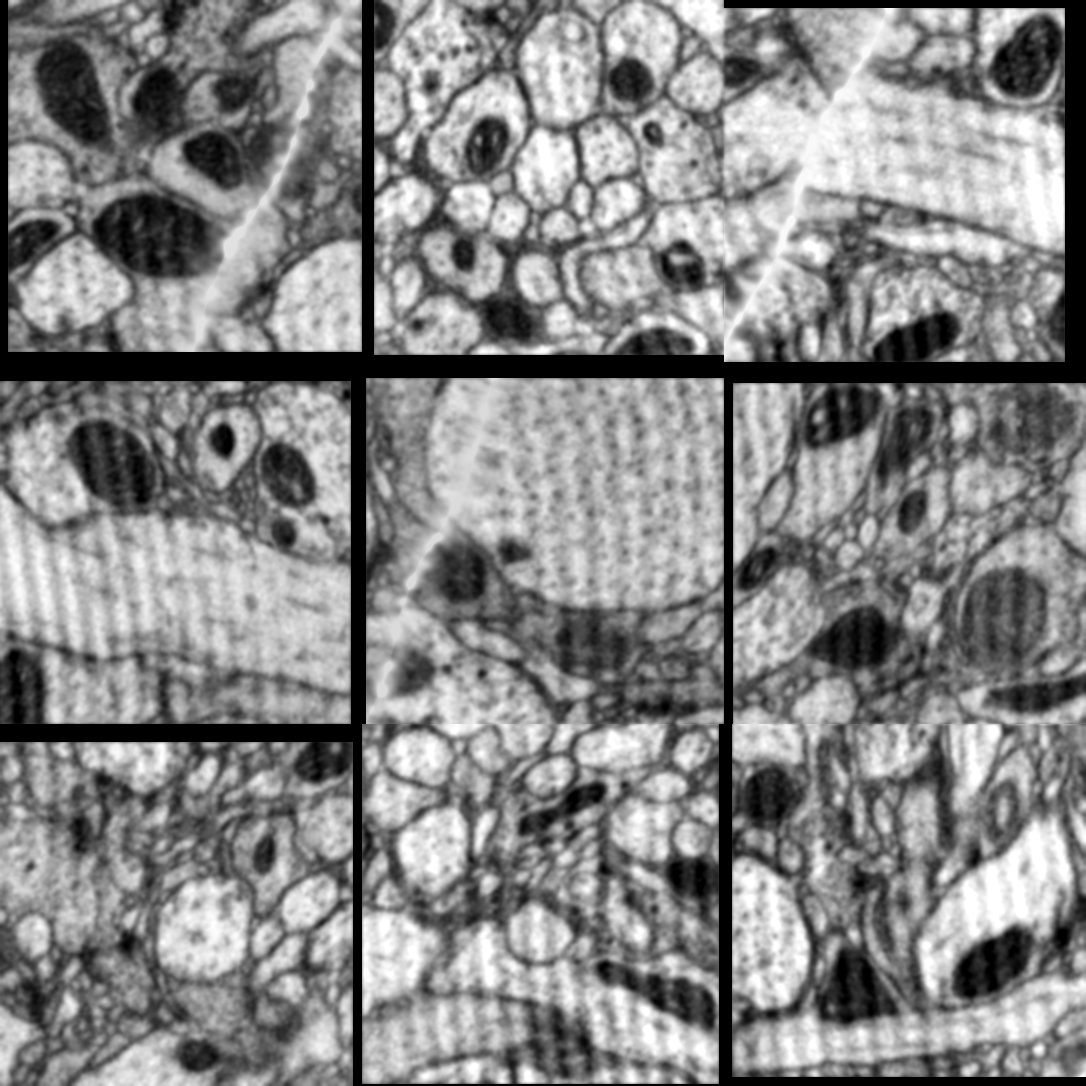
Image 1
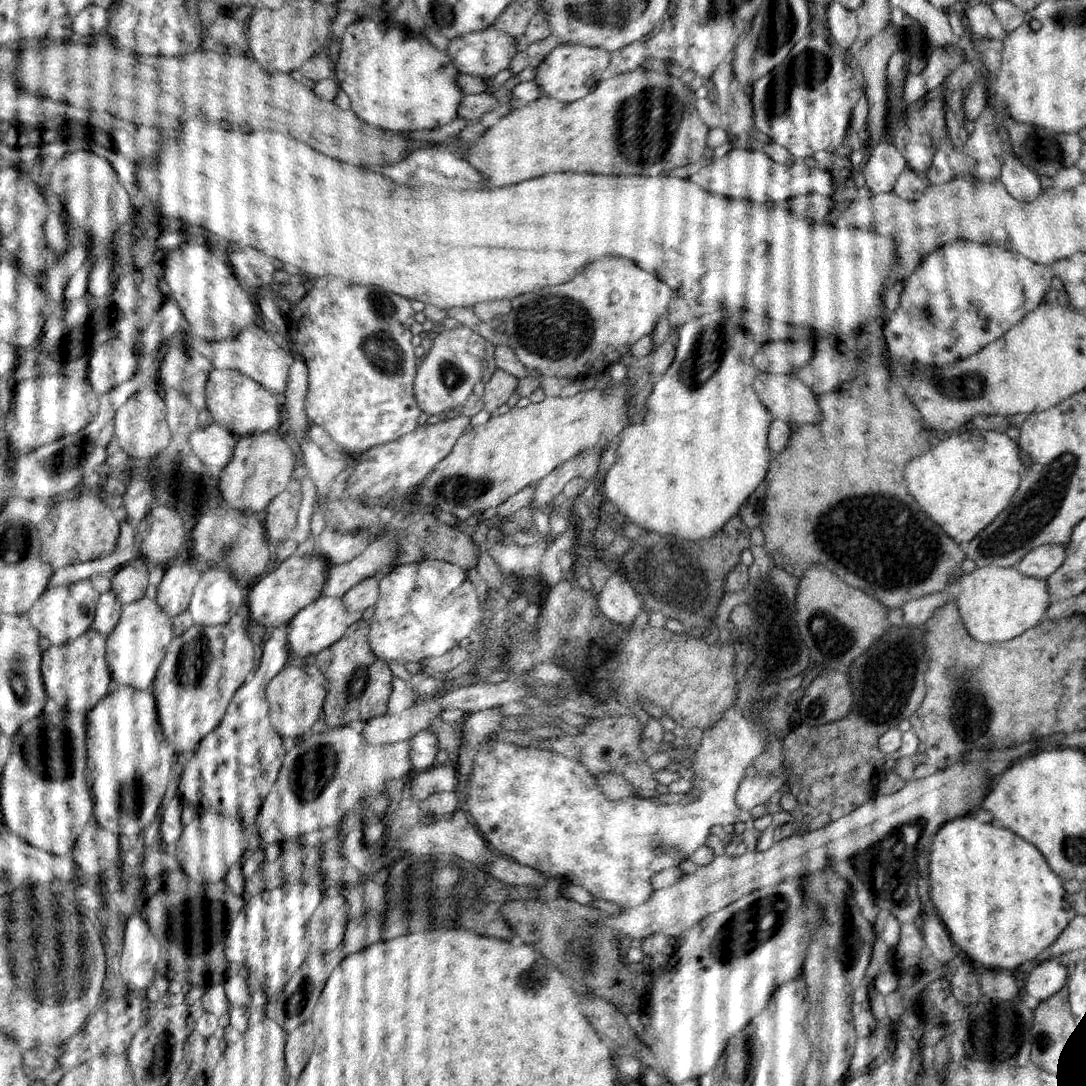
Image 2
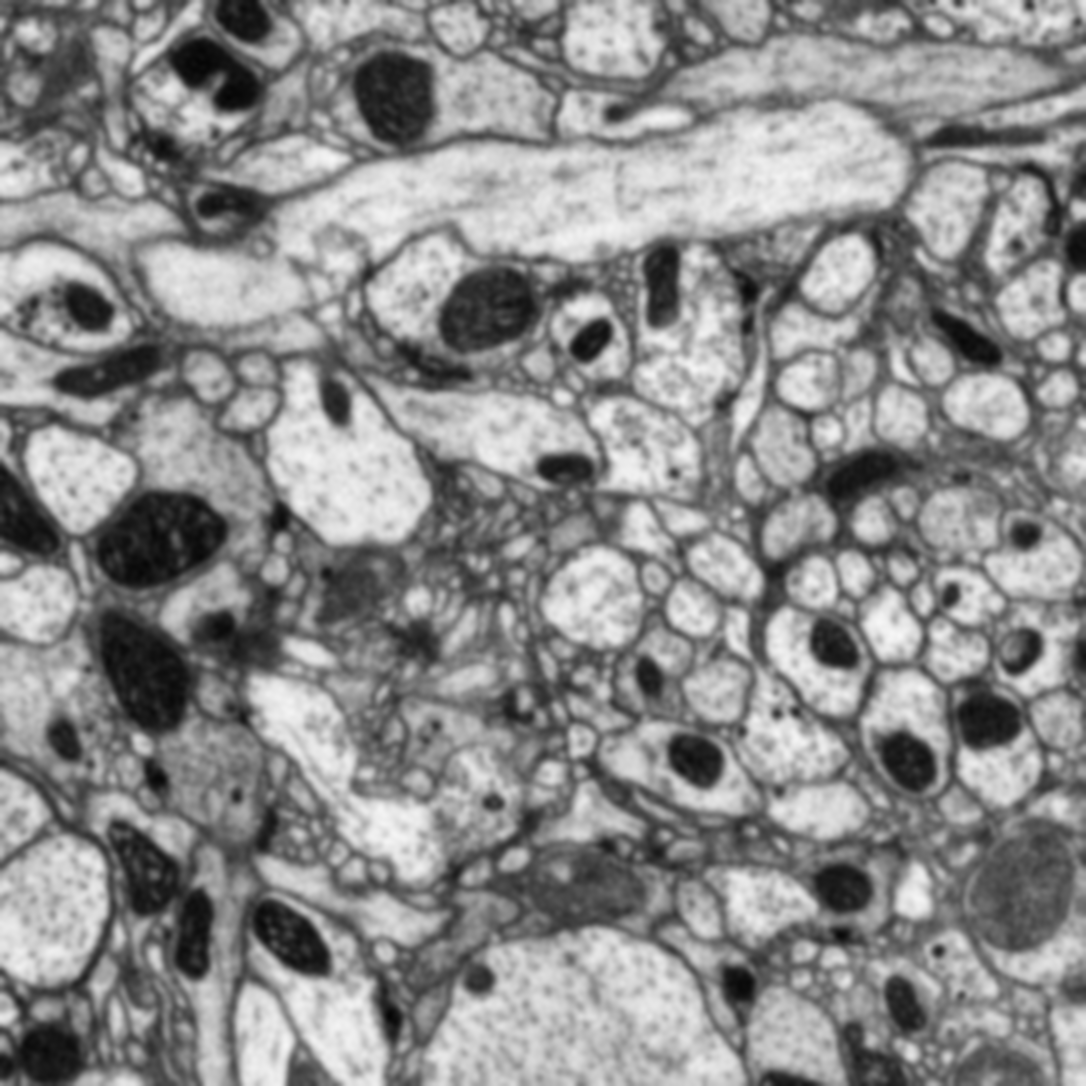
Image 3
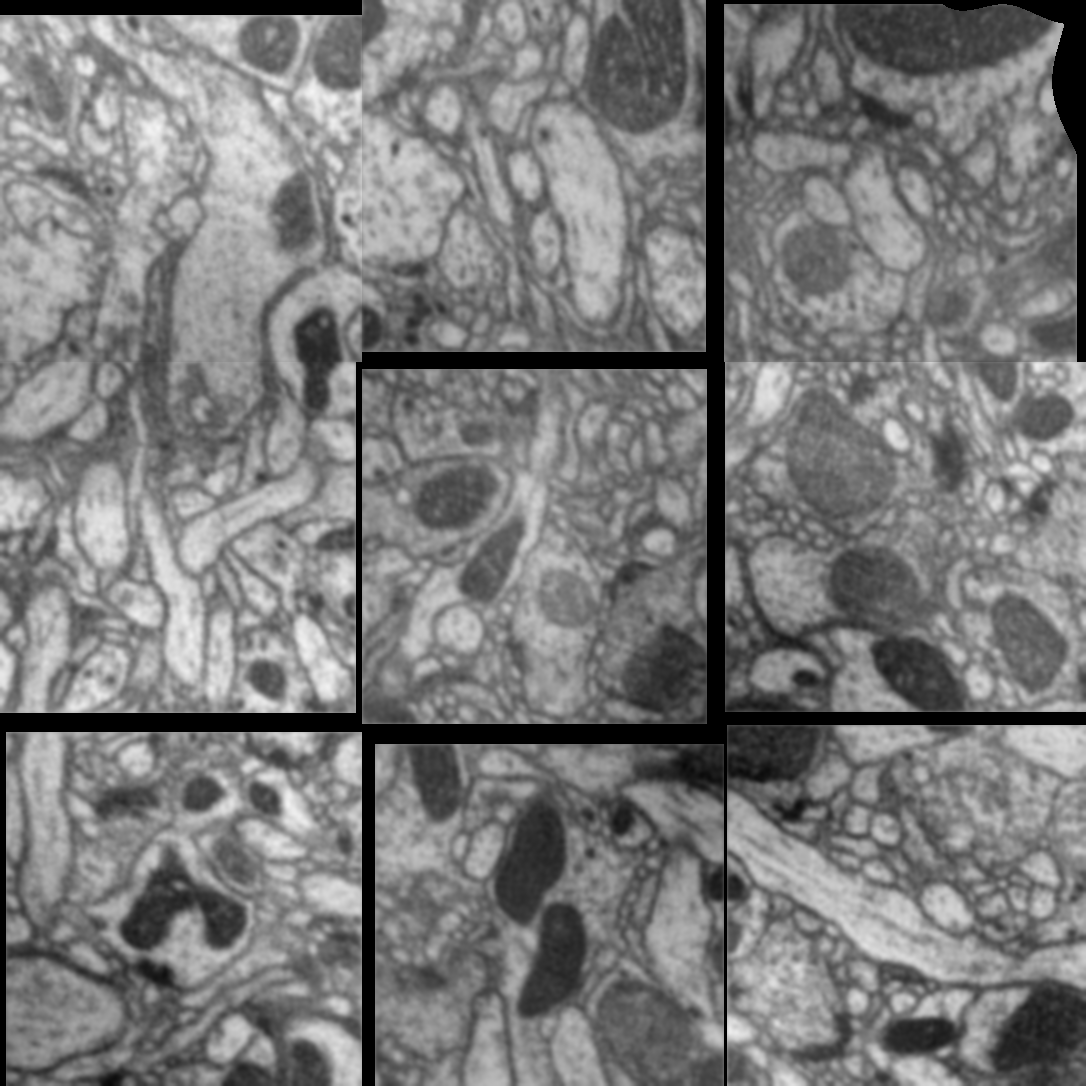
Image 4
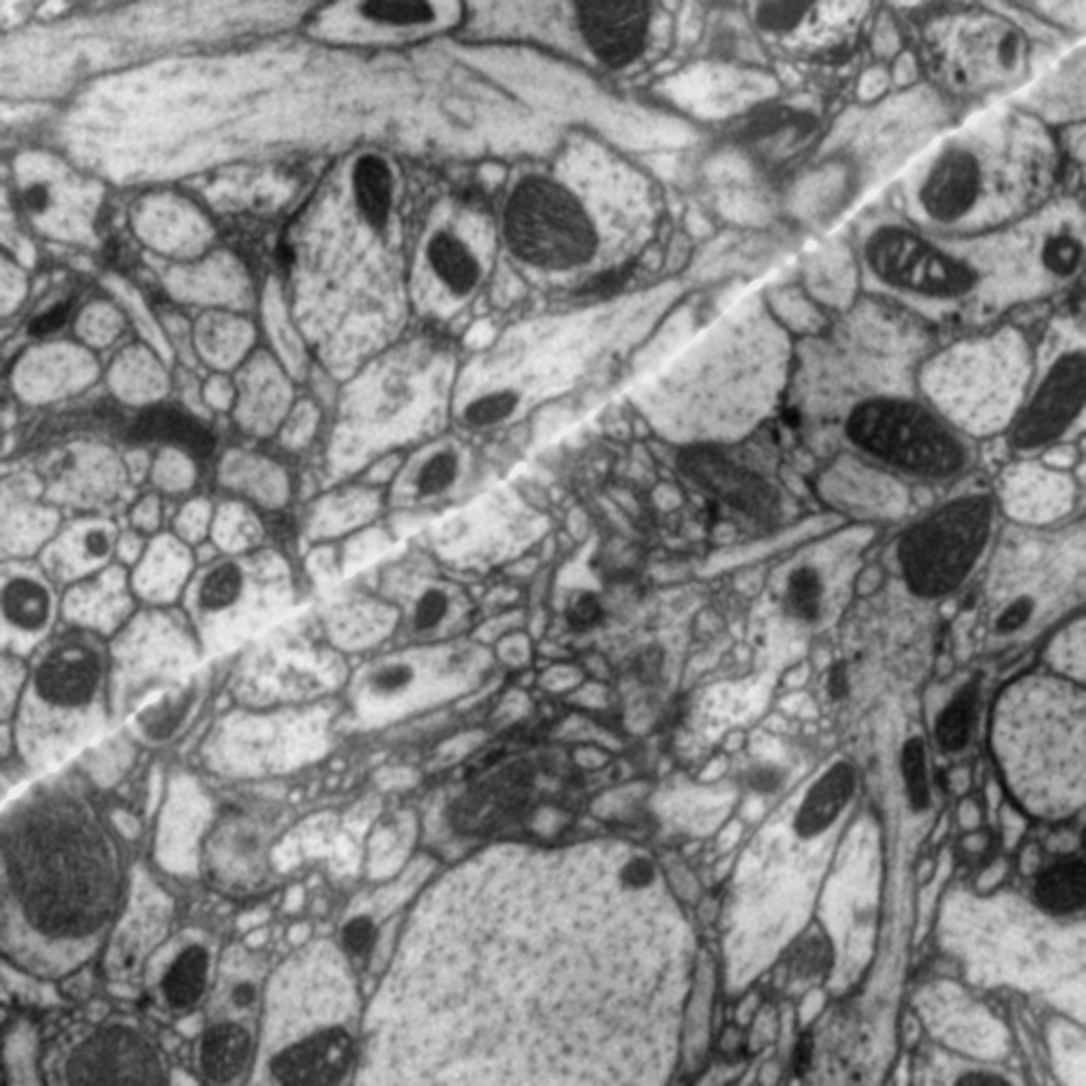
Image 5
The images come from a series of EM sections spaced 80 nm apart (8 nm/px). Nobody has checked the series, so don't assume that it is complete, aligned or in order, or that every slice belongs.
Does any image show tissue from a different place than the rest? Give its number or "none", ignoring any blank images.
4

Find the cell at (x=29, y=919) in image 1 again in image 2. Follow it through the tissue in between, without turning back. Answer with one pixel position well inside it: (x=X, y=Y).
(x=618, y=601)

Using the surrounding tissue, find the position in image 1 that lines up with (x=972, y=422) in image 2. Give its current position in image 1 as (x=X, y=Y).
(x=69, y=340)

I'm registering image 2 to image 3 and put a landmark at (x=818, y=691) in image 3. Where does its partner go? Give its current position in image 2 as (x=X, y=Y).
(x=207, y=708)

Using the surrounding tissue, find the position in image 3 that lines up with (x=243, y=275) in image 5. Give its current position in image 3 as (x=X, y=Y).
(x=788, y=326)

